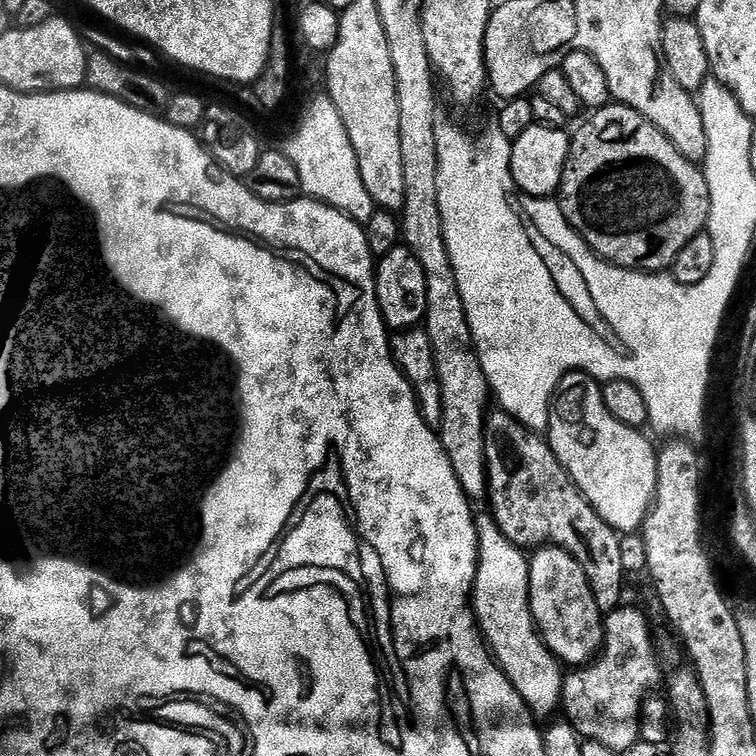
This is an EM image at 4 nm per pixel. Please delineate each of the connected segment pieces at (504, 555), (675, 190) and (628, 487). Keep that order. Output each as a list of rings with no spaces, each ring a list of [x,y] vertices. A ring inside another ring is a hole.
[[[491,515],[476,516],[476,533],[480,543],[480,561],[472,587],[471,606],[476,625],[495,661],[518,694],[532,709],[532,715],[555,717],[562,704],[565,669],[544,644],[532,620],[529,557],[517,544],[511,544]]]
[[[609,102],[604,108],[595,109],[592,116],[580,129],[576,136],[571,137],[568,145],[568,157],[566,166],[562,174],[562,182],[558,189],[558,203],[564,212],[564,217],[570,222],[570,226],[581,238],[592,248],[592,251],[602,260],[607,260],[609,264],[616,264],[619,268],[631,268],[634,272],[654,272],[663,273],[678,258],[682,246],[690,242],[699,232],[705,231],[708,226],[708,215],[710,214],[710,186],[706,182],[703,171],[693,161],[687,160],[682,153],[642,114],[638,114],[634,109],[626,107],[625,104]]]
[[[585,372],[566,373],[548,405],[546,439],[596,513],[621,534],[639,533],[656,498],[658,452],[641,429],[622,426],[606,410],[600,389],[601,385]]]

